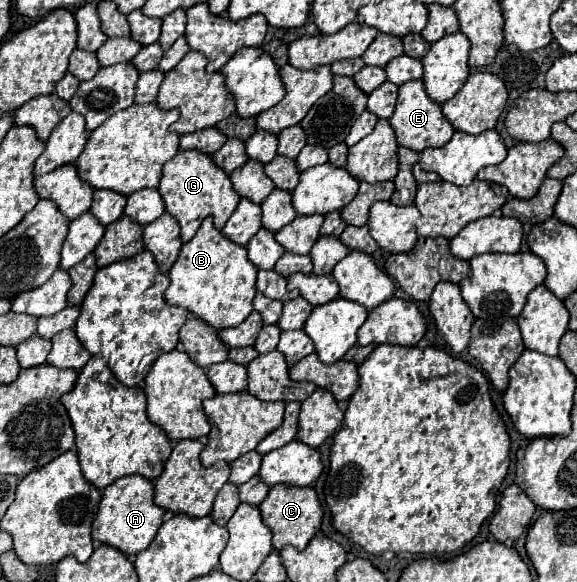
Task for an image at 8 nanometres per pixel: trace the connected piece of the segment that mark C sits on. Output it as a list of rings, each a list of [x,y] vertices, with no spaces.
[[[288,484],[272,486],[266,500],[260,504],[260,510],[262,510],[264,524],[274,534],[272,544],[276,550],[282,550],[286,544],[290,544],[298,550],[304,550],[308,546],[308,542],[312,540],[312,536],[320,530],[322,516],[324,516],[322,504],[312,486],[288,486]]]

